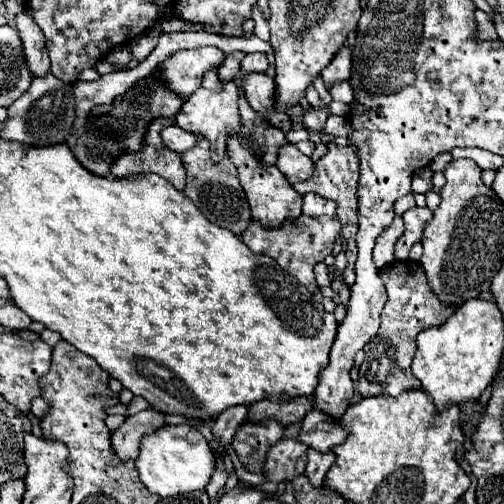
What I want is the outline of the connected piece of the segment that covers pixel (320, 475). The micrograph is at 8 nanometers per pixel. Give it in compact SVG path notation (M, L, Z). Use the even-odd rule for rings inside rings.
M308 449L308 463L306 463L306 471L304 475L308 477L310 483L314 483L314 487L318 489L324 481L324 475L326 471L330 469L330 465L334 463L334 453L328 451L328 453L318 453L314 449Z

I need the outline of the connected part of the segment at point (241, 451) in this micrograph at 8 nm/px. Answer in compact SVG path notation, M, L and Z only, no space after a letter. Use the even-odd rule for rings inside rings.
M268 419L266 423L244 423L232 441L232 449L236 451L240 463L252 471L260 473L262 463L266 459L268 449L282 439L284 427L280 423L274 423L274 419Z

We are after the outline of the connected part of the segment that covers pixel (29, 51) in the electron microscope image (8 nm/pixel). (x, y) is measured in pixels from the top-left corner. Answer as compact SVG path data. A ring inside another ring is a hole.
M22 11L16 15L16 29L22 39L26 63L30 67L32 77L42 77L50 71L50 59L46 55L46 41L40 27L32 21L30 11Z

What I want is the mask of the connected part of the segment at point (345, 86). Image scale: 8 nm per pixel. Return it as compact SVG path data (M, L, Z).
M336 83L334 87L330 87L330 95L334 101L342 101L342 103L352 103L354 99L354 93L352 93L352 87L350 83Z

